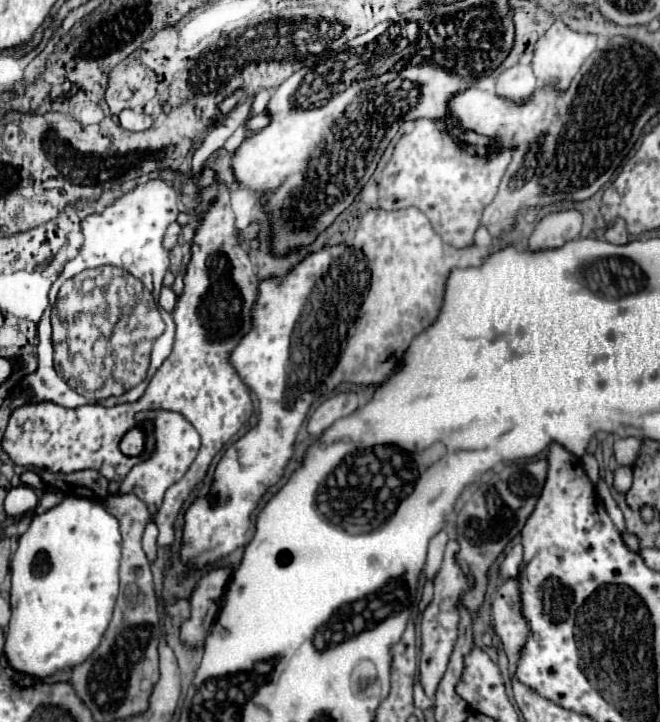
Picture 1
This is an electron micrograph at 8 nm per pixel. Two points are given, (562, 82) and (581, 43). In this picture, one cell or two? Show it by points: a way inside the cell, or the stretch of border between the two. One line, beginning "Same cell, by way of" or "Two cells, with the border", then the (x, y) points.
Same cell, by way of (570, 63)

